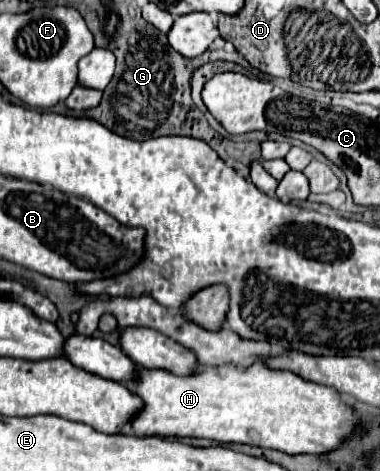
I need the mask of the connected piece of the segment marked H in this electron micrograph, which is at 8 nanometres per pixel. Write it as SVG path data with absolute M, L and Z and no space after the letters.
M256 362L248 368L206 366L196 368L196 372L190 376L176 376L168 370L138 368L136 380L128 386L144 402L142 410L130 418L130 430L136 436L194 436L216 442L252 444L260 448L282 450L288 454L322 454L334 450L356 424L352 408L340 400L336 390L306 382L288 370L272 370L262 362Z

